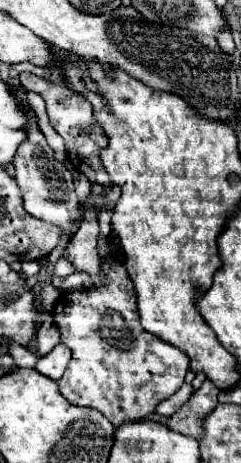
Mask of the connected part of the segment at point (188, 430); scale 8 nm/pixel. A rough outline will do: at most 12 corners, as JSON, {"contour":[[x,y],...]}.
{"contour":[[211,381],[167,419],[177,433],[203,439],[203,421],[217,407]]}

